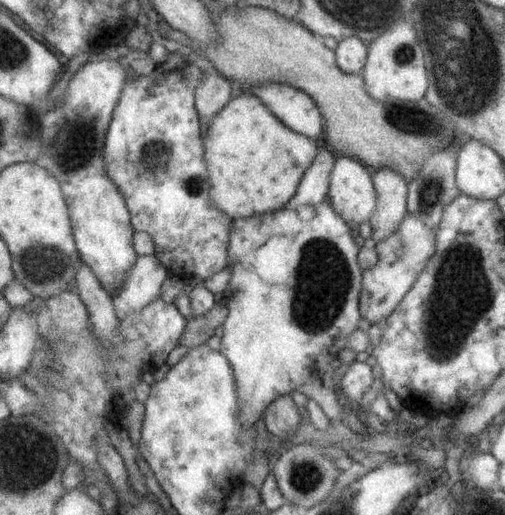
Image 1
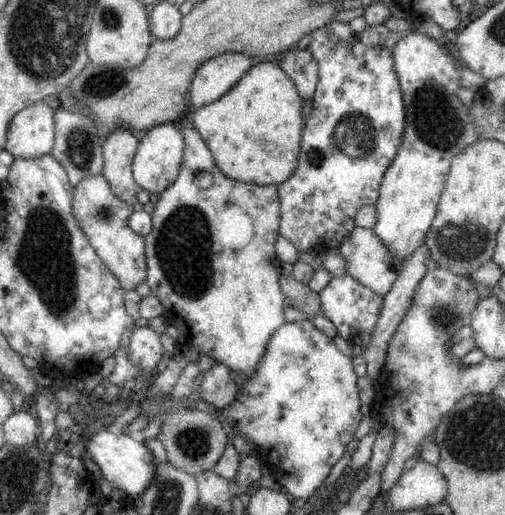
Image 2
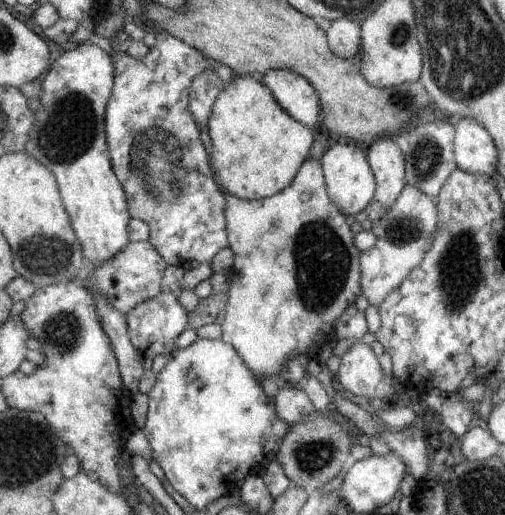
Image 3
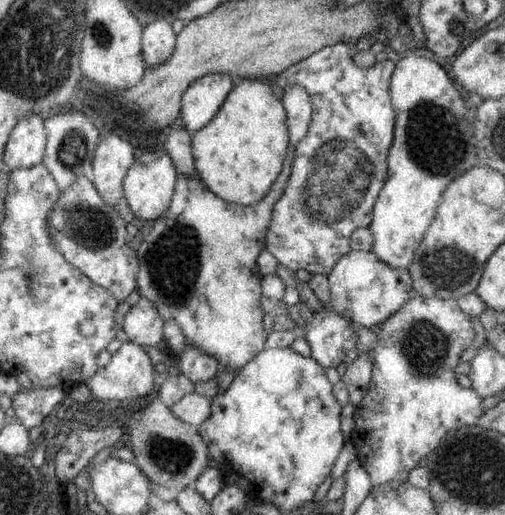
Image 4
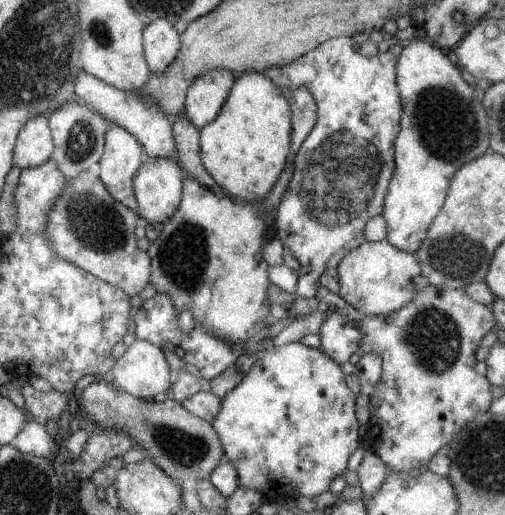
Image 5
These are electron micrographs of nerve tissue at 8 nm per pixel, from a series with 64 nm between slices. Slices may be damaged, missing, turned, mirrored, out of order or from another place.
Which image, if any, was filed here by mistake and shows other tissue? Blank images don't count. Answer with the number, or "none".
none

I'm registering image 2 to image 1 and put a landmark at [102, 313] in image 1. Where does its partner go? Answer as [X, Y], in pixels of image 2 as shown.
[404, 287]

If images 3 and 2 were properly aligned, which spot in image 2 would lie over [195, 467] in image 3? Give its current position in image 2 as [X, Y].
[308, 452]

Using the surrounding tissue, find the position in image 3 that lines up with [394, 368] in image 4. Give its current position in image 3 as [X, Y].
[96, 357]

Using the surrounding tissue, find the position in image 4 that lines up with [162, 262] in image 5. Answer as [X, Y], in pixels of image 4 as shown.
[152, 264]

